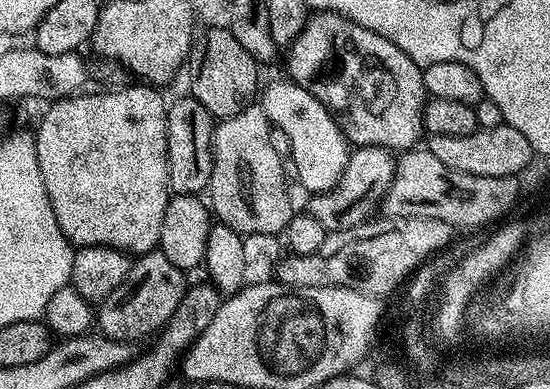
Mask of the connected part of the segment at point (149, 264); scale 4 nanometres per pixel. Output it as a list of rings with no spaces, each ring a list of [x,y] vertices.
[[[159,251],[142,253],[130,264],[127,279],[107,295],[107,299],[100,302],[95,313],[95,325],[100,336],[110,337],[113,341],[134,343],[144,337],[152,338],[164,328],[175,309],[182,302],[187,288],[186,270],[175,267],[167,255]]]

